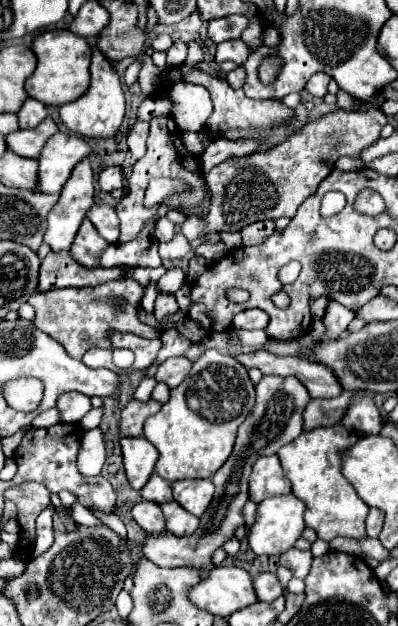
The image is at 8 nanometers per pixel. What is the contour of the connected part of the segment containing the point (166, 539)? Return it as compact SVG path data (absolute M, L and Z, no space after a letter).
M264 376L256 384L256 406L250 412L248 420L238 428L238 438L232 456L226 460L224 468L216 472L212 478L216 486L214 500L202 516L202 528L196 530L192 536L174 536L170 532L164 532L160 536L150 536L146 538L142 552L148 560L152 560L158 566L166 568L176 568L176 566L192 566L202 572L200 580L204 580L210 570L214 568L212 564L212 554L216 548L226 544L238 526L244 526L244 504L248 502L248 478L252 472L254 462L260 456L270 456L276 454L284 444L292 442L302 434L302 412L308 404L308 390L300 384L296 378L278 378L278 376Z

